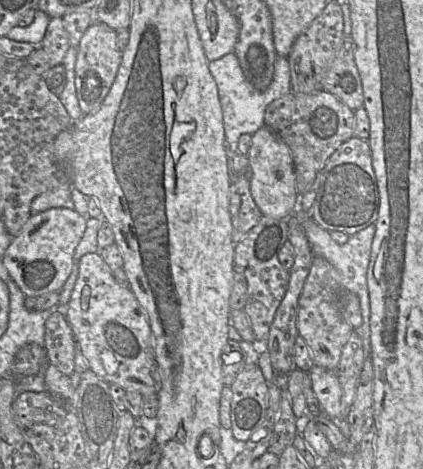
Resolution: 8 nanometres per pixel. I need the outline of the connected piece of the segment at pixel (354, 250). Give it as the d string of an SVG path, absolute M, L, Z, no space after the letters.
M308 216L306 219L299 219L299 221L302 224L313 255L321 256L326 259L338 271L344 290L350 291L359 299L362 324L355 329L355 332L359 335L362 341L365 361L366 358L371 357L370 301L367 285L367 269L370 262L376 225L370 224L355 234L350 235L348 241L344 244L337 244L330 237L330 232L320 227L312 217Z

